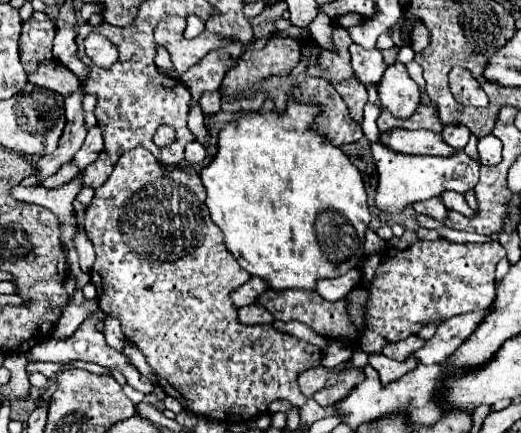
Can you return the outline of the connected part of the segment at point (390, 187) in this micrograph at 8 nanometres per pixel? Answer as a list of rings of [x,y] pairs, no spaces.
[[[367,102],[363,108],[363,122],[361,122],[363,134],[369,140],[373,160],[379,172],[379,186],[375,194],[375,206],[381,212],[397,214],[405,210],[407,206],[413,206],[415,202],[429,200],[433,196],[439,196],[445,190],[455,192],[467,192],[475,188],[479,180],[479,162],[469,158],[465,152],[457,152],[455,158],[441,158],[441,156],[411,156],[411,154],[399,154],[391,150],[389,146],[381,144],[379,130],[375,126],[375,104]]]

